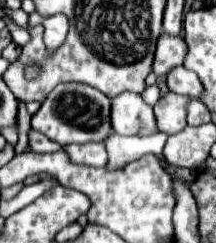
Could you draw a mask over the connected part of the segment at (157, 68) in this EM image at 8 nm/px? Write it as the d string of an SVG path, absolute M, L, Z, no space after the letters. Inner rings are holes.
M162 34L158 40L158 48L156 48L156 58L154 58L154 74L158 78L164 78L172 68L180 66L184 62L186 56L186 42L182 36L178 38L170 38L168 34Z

